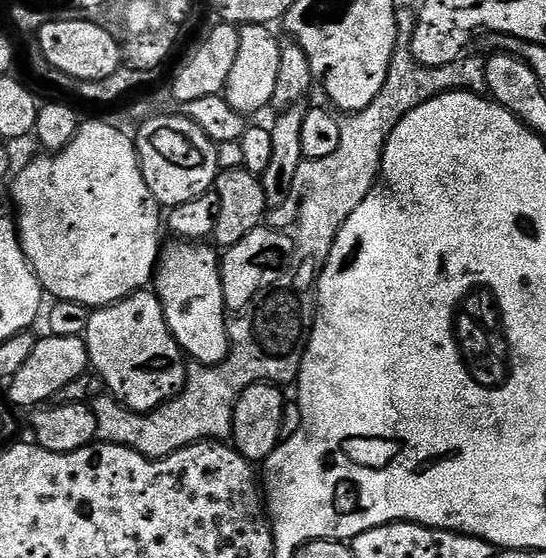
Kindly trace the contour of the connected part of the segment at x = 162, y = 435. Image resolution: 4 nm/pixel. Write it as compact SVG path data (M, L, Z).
M289 294L265 297L258 297L248 309L234 317L237 319L229 322L229 355L217 366L190 365L181 393L158 410L140 414L128 410L112 396L92 399L97 438L131 448L144 458L160 460L184 446L212 439L213 426L228 427L233 421L233 405L237 397L251 384L292 383L301 373L305 350L313 334L315 306L312 301L300 302Z

